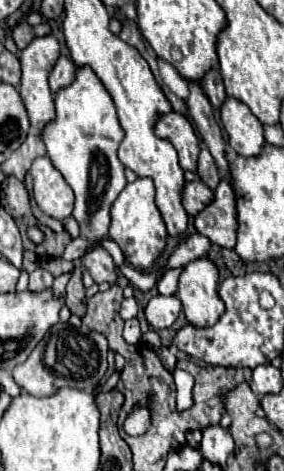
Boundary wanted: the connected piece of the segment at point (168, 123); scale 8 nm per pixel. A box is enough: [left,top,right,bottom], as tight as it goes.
[154,110,200,174]

